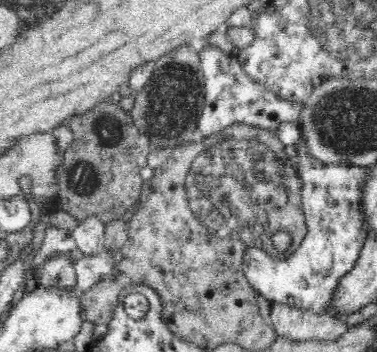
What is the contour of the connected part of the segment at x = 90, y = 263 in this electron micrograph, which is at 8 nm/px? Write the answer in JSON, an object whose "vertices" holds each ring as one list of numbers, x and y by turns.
{"vertices":[[104,248,93,255,85,255,74,262,76,271,77,288,85,292,93,284,104,280,106,276,113,272,115,252,112,249]]}

